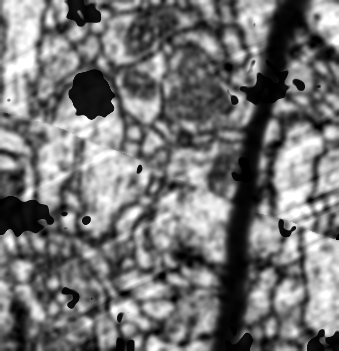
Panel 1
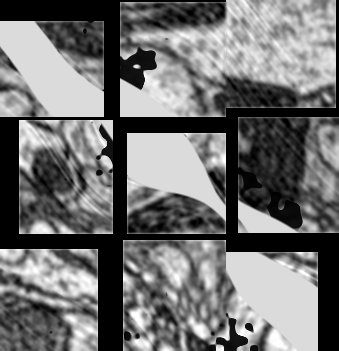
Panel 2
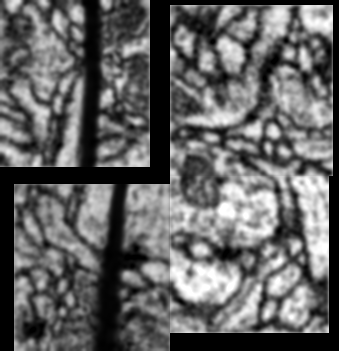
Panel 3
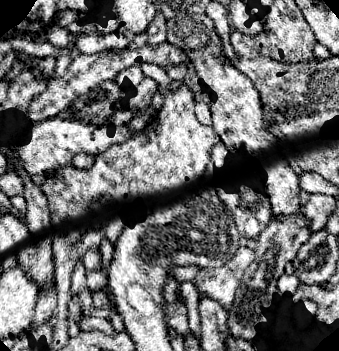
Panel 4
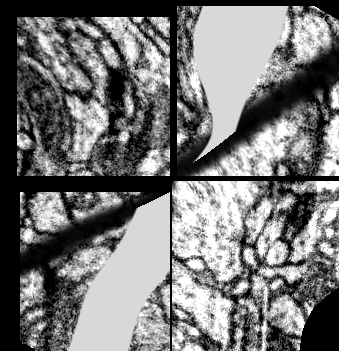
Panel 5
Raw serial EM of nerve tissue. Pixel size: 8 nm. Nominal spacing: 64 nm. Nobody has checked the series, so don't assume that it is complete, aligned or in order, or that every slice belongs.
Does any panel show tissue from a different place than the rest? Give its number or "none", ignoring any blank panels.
2

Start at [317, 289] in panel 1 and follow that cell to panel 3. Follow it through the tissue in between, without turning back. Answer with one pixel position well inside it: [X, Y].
[323, 229]

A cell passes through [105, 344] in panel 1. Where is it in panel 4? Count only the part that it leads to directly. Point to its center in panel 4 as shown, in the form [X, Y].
[156, 33]

